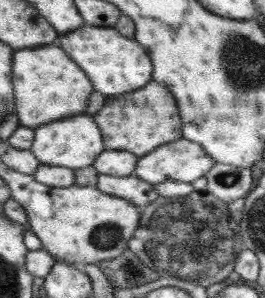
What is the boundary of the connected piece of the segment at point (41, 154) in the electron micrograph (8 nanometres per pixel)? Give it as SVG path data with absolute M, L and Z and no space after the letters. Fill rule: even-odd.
M82 112L80 115L65 117L34 128L34 142L29 149L41 163L77 170L89 167L105 150L100 132L93 116Z

